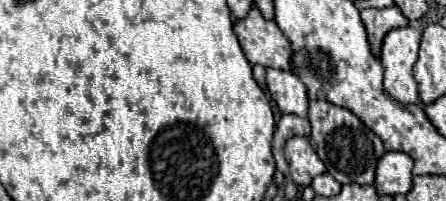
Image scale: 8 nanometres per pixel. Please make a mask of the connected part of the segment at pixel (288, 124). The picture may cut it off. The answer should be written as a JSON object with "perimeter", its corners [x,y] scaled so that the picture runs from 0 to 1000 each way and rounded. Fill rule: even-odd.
{"perimeter":[[[630,567],[630,587],[617,617],[617,667],[612,667],[612,776],[621,806],[621,846],[630,846],[639,876],[648,866],[643,796],[635,776],[635,726],[652,677],[693,677],[697,667],[697,617],[688,587],[661,577],[661,567]]]}

